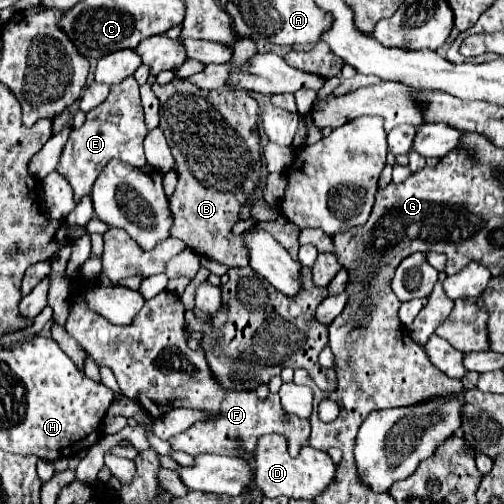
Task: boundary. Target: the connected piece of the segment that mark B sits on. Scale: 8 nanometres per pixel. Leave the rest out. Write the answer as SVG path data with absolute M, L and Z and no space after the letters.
M172 80L166 86L154 84L152 90L160 100L160 128L166 134L178 168L178 184L170 196L170 210L174 212L172 236L180 238L202 258L216 260L228 268L248 266L250 256L246 254L242 234L232 234L234 224L240 220L242 208L254 198L254 190L258 190L262 184L262 156L258 136L260 116L246 114L246 90L230 86L218 90L200 90L186 80Z

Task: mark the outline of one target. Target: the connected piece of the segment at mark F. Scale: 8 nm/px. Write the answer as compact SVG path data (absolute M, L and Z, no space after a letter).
M94 282L80 284L72 290L70 316L66 320L66 332L78 340L78 344L96 360L96 364L110 366L120 392L132 400L138 400L142 408L158 418L172 408L196 408L214 412L214 418L200 420L190 426L184 434L170 438L174 450L198 454L224 454L224 456L254 456L258 438L262 434L282 434L288 440L288 452L292 456L300 454L300 448L310 440L310 422L296 416L288 416L280 406L280 396L276 400L258 400L254 391L222 388L206 362L204 352L190 350L186 346L186 326L184 326L184 304L172 292L160 292L158 296L145 302L138 316L128 326L114 326L100 314L94 314L86 306L84 294L94 288Z

